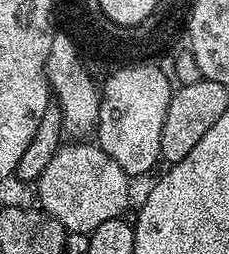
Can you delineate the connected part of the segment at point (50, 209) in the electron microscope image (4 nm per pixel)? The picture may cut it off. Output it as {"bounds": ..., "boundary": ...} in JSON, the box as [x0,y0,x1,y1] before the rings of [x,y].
{"bounds":[35,144,130,236],"boundary":[[[62,144],[55,156],[51,156],[51,164],[43,168],[43,176],[39,176],[35,183],[38,198],[36,201],[40,209],[55,216],[55,220],[59,220],[59,224],[63,224],[70,235],[88,236],[95,228],[99,228],[99,224],[122,217],[129,206],[130,175],[125,174],[123,168],[119,168],[119,164],[115,164],[115,160],[111,160],[111,156],[107,156],[107,152],[103,152],[100,146],[90,146]]]}

